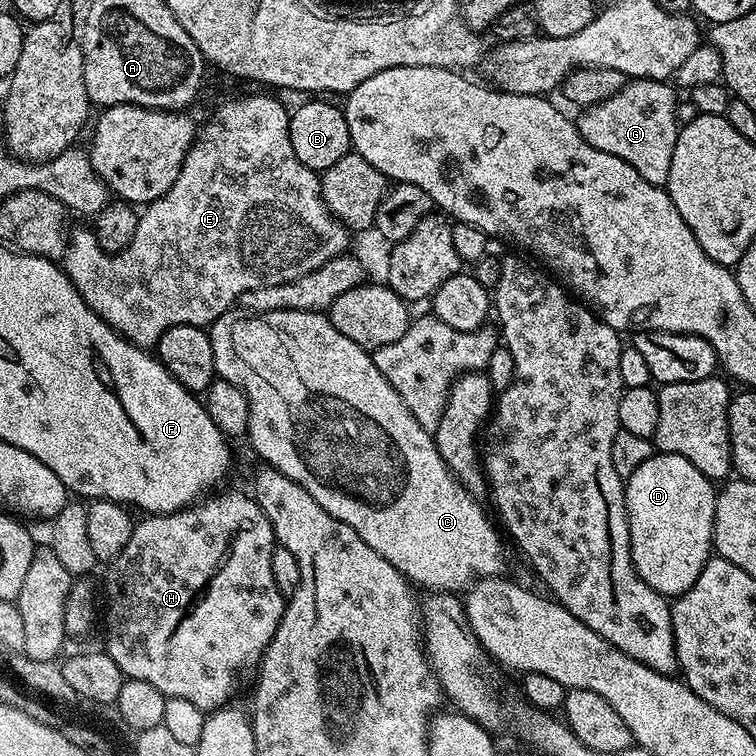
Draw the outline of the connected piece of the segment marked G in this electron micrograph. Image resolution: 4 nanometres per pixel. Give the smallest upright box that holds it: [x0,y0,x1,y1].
[578,79,678,186]

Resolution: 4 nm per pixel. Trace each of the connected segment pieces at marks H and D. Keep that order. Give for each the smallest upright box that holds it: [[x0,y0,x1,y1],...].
[[102,492,286,710],[624,451,717,598]]

